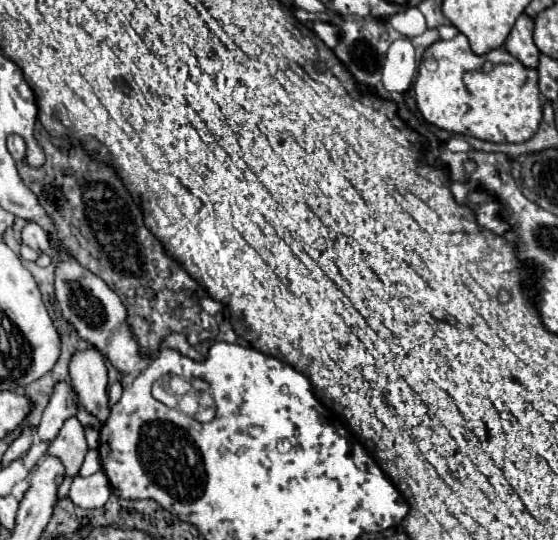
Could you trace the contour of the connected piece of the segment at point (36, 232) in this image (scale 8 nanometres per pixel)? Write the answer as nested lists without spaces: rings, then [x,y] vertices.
[[[27,223],[21,229],[21,241],[25,245],[29,245],[31,249],[35,249],[35,251],[49,251],[51,249],[47,233],[37,223]]]

